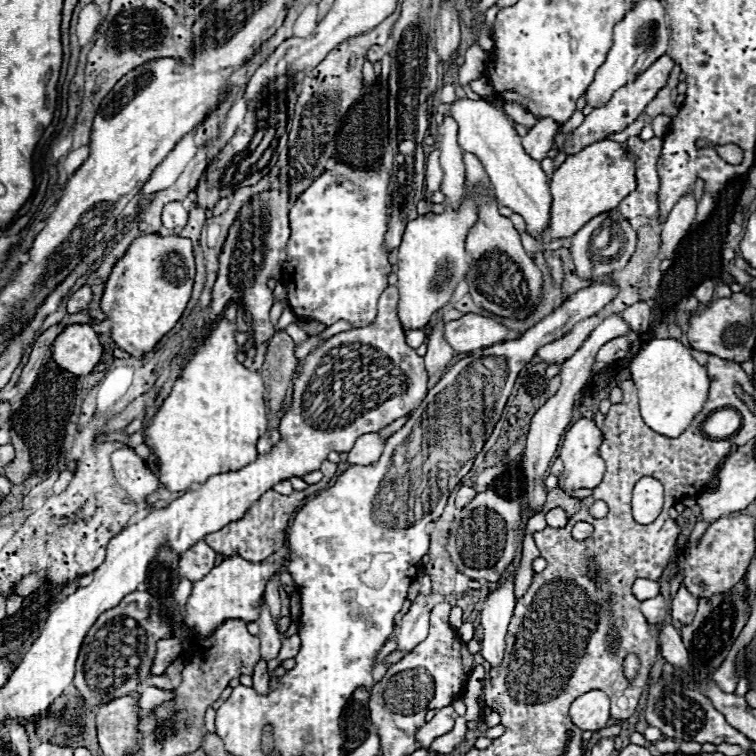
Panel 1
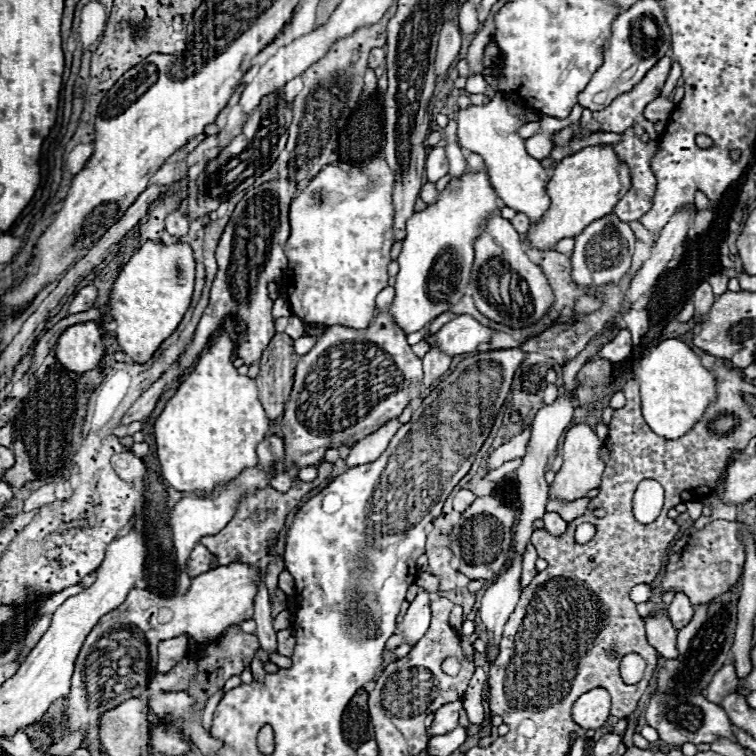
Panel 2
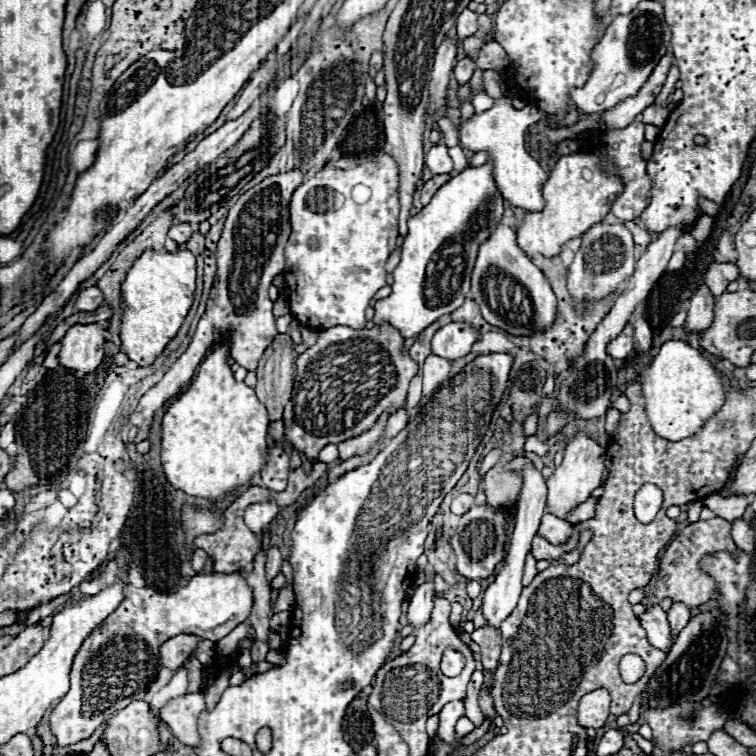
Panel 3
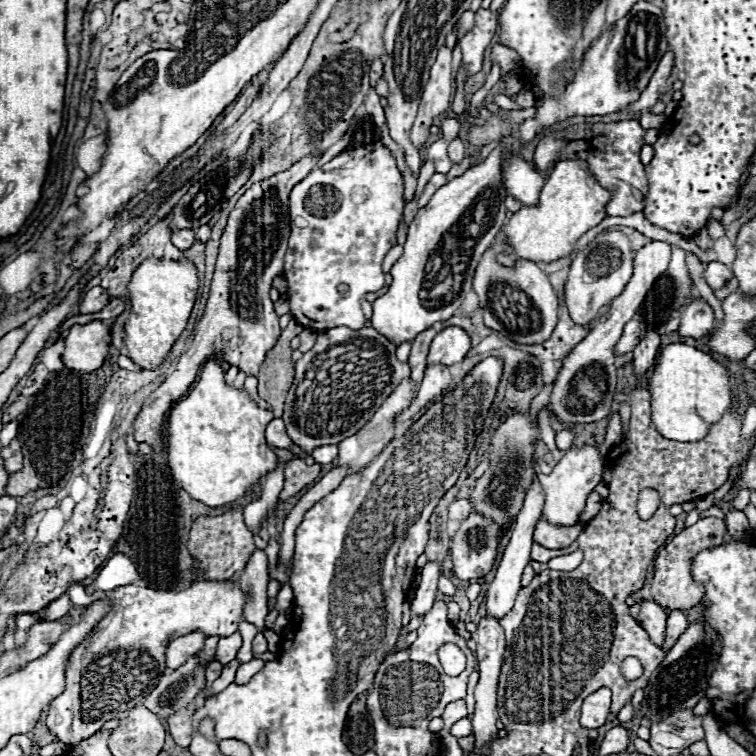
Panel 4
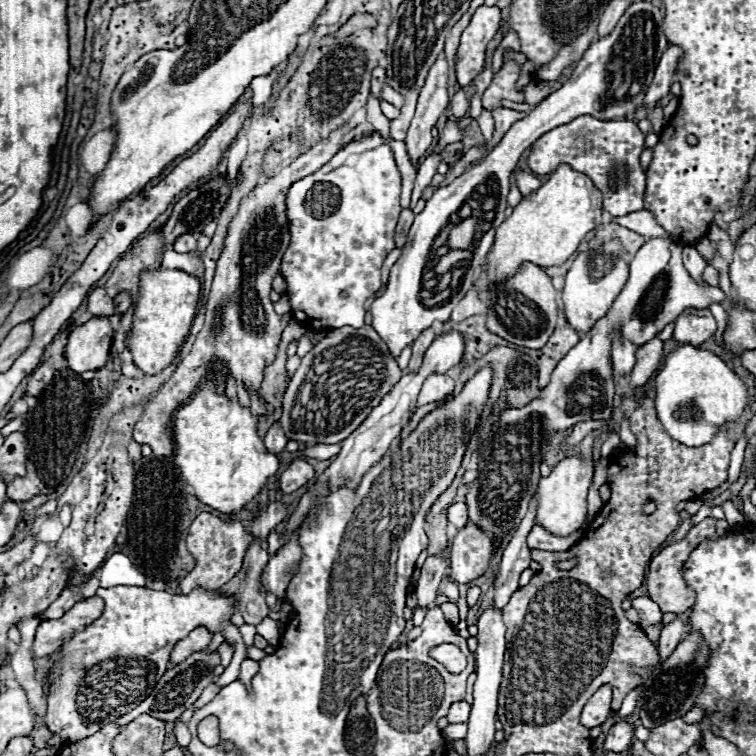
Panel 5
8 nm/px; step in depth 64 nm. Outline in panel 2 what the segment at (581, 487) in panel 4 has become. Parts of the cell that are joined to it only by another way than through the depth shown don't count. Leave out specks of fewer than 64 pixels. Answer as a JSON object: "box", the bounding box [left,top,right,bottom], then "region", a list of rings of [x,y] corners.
{"box":[550,424,604,500],"region":[[[576,424],[566,432],[566,440],[562,446],[562,458],[564,464],[560,472],[556,474],[554,484],[550,486],[550,498],[562,498],[562,500],[578,500],[584,498],[584,494],[592,488],[600,486],[600,478],[604,472],[604,462],[600,458],[602,442],[598,440],[596,432],[588,424]]]}

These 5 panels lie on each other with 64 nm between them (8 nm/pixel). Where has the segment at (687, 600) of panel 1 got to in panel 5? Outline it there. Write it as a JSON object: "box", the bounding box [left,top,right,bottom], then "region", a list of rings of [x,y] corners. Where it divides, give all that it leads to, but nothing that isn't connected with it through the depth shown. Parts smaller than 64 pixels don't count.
{"box":[658,618,686,660],"region":[[[674,618],[668,626],[664,626],[660,640],[658,640],[658,652],[660,652],[660,660],[666,660],[672,650],[678,646],[678,642],[684,638],[686,634],[686,624],[680,618]]]}

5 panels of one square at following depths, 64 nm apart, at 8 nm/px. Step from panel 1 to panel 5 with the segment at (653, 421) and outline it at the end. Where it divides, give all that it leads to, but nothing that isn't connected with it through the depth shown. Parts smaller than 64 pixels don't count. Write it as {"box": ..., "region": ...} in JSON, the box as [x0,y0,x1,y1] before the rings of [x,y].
{"box":[654,344,746,446],"region":[[[690,344],[672,350],[664,358],[662,368],[654,376],[654,388],[656,414],[664,432],[686,446],[702,446],[710,442],[724,422],[738,420],[746,408],[744,382],[716,354],[696,350]]]}

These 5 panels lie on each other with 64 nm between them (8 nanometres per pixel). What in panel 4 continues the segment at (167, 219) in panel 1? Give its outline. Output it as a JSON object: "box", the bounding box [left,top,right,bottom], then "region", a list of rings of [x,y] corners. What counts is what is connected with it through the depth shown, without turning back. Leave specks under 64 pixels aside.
{"box":[172,228,194,250],"region":[[[190,228],[172,232],[172,242],[178,250],[188,250],[194,244],[194,232],[190,232]]]}

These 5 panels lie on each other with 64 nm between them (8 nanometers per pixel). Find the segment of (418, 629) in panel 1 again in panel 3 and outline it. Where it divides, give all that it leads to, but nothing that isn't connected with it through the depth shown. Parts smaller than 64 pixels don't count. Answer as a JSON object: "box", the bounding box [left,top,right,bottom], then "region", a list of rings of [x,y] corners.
{"box":[408,572,434,630],"region":[[[426,572],[428,580],[426,584],[416,588],[416,594],[410,598],[410,606],[408,606],[408,626],[412,626],[412,630],[422,628],[422,624],[426,624],[426,620],[430,620],[430,612],[432,612],[432,602],[434,602],[434,586],[432,586],[432,576],[434,572]]]}

